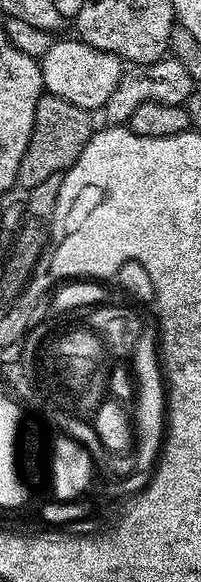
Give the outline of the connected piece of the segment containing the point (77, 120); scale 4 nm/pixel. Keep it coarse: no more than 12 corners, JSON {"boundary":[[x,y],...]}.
{"boundary":[[41,96],[16,184],[67,172],[94,131],[89,109]]}

